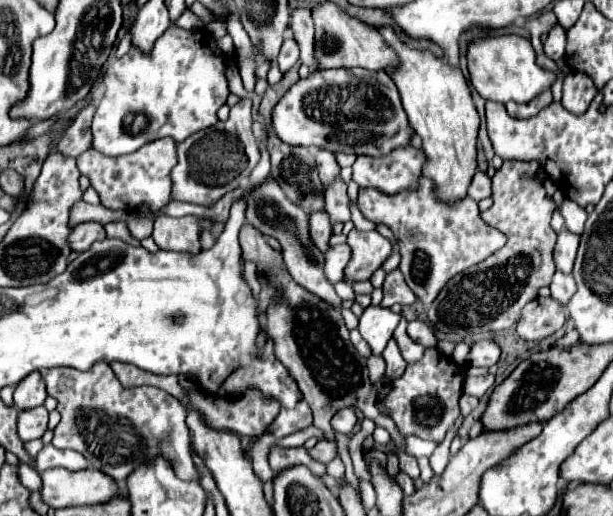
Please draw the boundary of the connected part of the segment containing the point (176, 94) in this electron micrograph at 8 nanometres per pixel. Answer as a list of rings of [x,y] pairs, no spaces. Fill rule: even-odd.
[[[168,27],[148,55],[132,47],[106,69],[106,93],[90,127],[92,147],[108,157],[118,157],[134,153],[160,137],[170,135],[176,141],[184,141],[192,133],[212,127],[218,121],[218,109],[228,97],[224,67],[224,55],[216,49],[206,29],[184,31]]]

